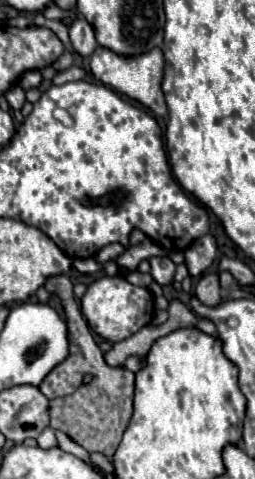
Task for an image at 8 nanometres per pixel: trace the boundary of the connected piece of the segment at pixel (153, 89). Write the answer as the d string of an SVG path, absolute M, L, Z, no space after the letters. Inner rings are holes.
M98 47L92 57L90 57L90 71L96 79L102 81L104 85L114 87L116 91L128 95L130 99L136 99L138 103L142 103L144 107L148 107L154 115L158 117L166 117L168 115L168 107L164 101L164 93L162 93L162 77L164 77L164 55L162 51L156 47L144 55L138 57L130 57L124 59L116 53L112 53L110 49Z

